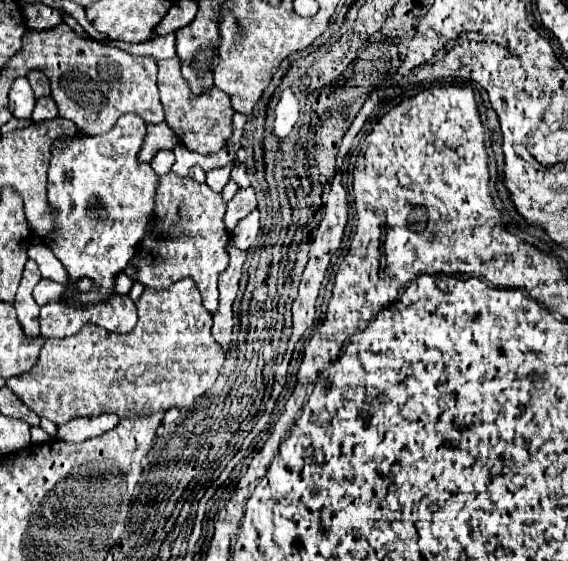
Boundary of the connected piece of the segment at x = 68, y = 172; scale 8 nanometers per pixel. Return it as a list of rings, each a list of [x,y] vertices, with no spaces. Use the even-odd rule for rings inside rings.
[[[128,113],[104,135],[76,135],[70,141],[58,139],[52,147],[48,205],[54,213],[54,231],[44,237],[44,243],[66,267],[70,279],[62,301],[72,307],[106,303],[116,295],[116,275],[126,269],[130,257],[134,257],[134,247],[146,231],[158,175],[150,165],[142,165],[136,159],[144,135],[146,123],[134,113]],[[82,277],[92,279],[94,287],[90,291],[76,289]]]

